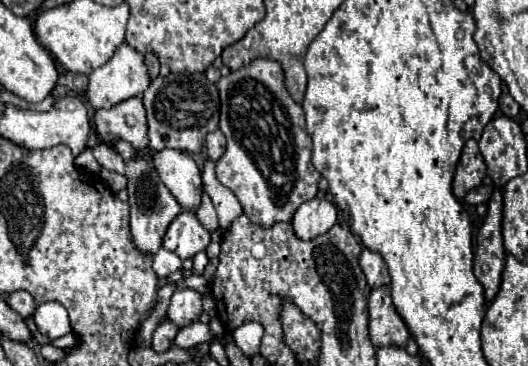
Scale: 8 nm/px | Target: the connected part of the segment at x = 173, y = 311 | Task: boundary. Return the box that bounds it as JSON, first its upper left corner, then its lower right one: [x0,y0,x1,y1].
[168,290,202,328]

